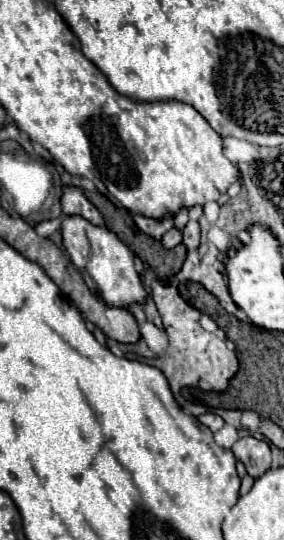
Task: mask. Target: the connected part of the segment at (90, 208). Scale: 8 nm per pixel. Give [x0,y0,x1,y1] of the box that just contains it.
[62,188,104,226]

